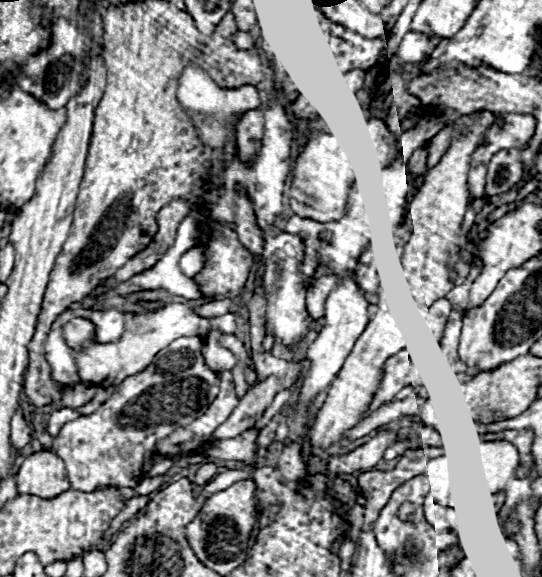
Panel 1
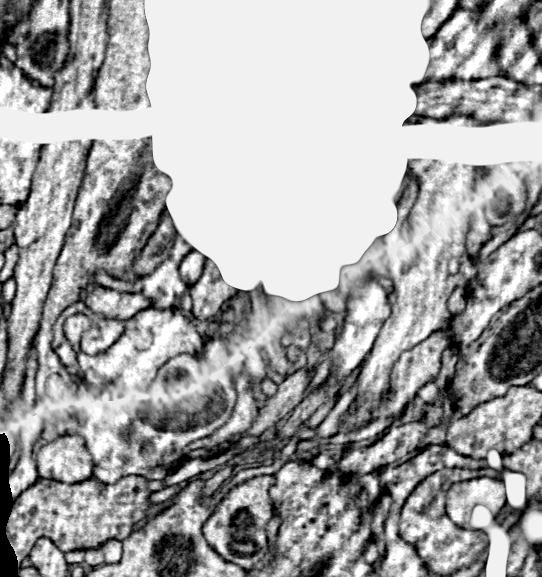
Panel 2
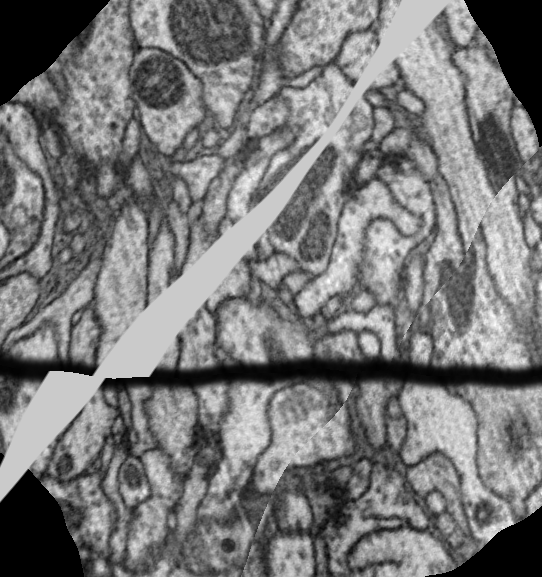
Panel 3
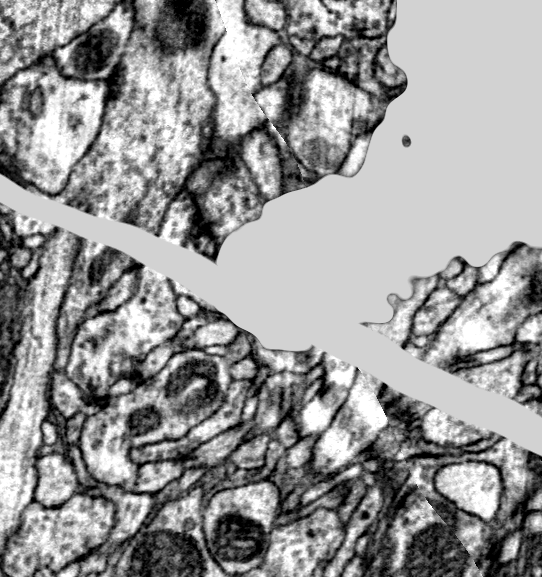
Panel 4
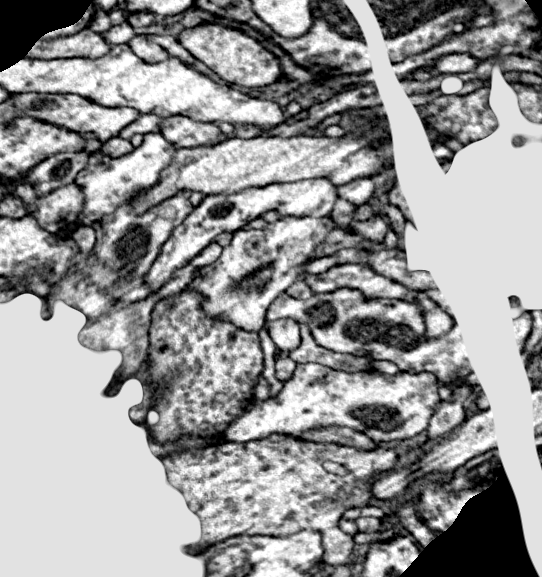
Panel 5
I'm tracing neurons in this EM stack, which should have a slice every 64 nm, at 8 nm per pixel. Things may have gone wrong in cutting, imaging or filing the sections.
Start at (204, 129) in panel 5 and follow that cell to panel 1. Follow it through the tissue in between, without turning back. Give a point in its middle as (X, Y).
(403, 370)

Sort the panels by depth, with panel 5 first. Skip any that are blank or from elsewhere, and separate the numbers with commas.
5, 4, 3, 1, 2

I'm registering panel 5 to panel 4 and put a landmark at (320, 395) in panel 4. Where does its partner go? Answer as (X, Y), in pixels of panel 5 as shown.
(283, 210)

